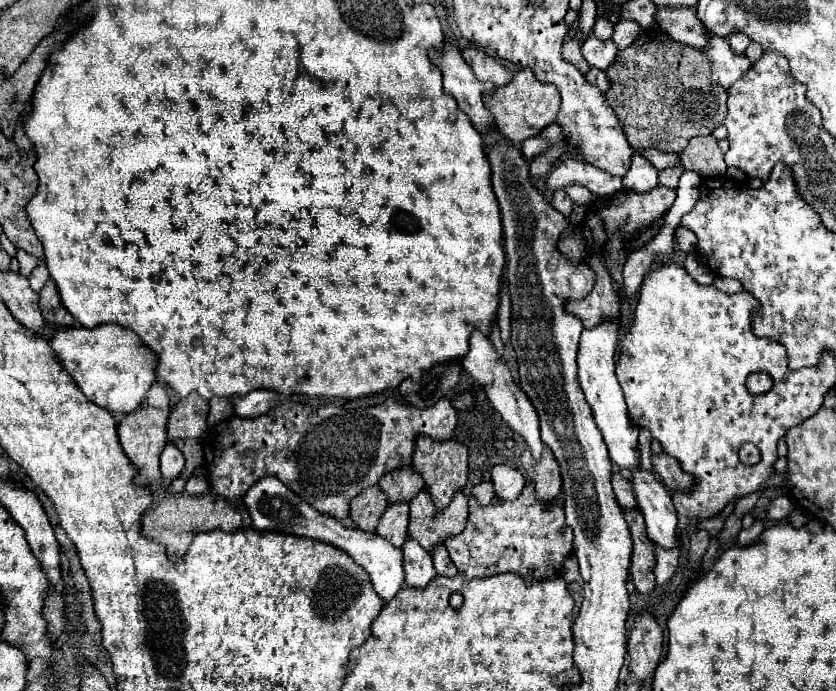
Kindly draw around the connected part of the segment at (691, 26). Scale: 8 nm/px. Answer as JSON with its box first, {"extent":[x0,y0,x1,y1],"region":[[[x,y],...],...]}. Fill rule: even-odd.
{"extent":[656,7,708,49],"region":[[[658,7],[656,21],[662,31],[666,31],[674,41],[702,49],[708,41],[708,29],[696,17],[694,7]]]}

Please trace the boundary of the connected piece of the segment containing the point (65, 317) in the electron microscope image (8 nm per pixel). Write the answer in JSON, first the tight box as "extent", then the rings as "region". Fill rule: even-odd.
{"extent":[40,279,76,327],"region":[[[52,279],[40,289],[40,309],[42,309],[42,317],[50,325],[56,325],[56,327],[74,327],[74,323],[76,323],[74,317],[64,309]]]}

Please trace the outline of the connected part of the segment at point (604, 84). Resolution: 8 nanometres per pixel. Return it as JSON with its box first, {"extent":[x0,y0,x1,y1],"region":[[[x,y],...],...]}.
{"extent":[586,69,610,93],"region":[[[590,69],[590,73],[586,75],[586,79],[590,81],[590,83],[594,83],[602,93],[606,93],[608,91],[608,85],[610,85],[610,81],[608,81],[608,77],[606,77],[606,73],[604,71],[598,71],[598,69]]]}

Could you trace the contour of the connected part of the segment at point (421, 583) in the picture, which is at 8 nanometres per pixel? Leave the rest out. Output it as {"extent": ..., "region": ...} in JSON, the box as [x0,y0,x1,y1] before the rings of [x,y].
{"extent":[402,539,436,589],"region":[[[408,539],[402,545],[402,557],[404,557],[404,581],[408,587],[422,589],[436,577],[430,553],[416,539]]]}

